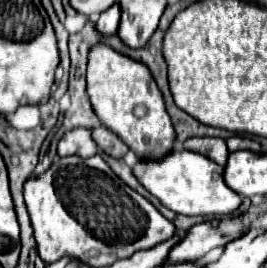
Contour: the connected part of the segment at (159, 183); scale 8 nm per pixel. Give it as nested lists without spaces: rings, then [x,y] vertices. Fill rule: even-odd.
[[[172,150],[162,160],[138,160],[132,168],[138,182],[156,196],[166,208],[186,214],[186,216],[220,216],[230,214],[240,206],[240,196],[224,184],[224,168],[214,160],[190,152],[190,150]]]

